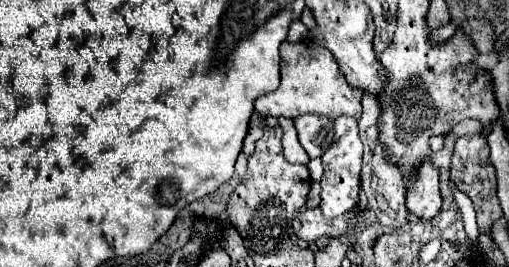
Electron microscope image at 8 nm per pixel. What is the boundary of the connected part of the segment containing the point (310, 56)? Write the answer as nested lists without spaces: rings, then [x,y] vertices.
[[[312,41],[302,43],[284,43],[280,47],[282,53],[282,65],[280,65],[280,87],[268,95],[262,95],[254,109],[262,117],[288,117],[296,119],[304,113],[316,113],[326,115],[330,119],[336,119],[338,115],[350,115],[354,119],[360,119],[362,115],[362,91],[356,87],[350,87],[344,79],[344,75],[338,71],[338,63],[332,57],[332,53]]]

